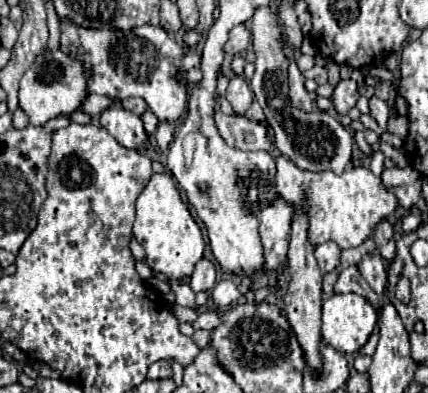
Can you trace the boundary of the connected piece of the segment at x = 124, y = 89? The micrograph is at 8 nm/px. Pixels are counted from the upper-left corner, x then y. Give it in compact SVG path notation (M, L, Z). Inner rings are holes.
M61 21L61 49L79 61L93 65L93 77L89 79L89 89L99 95L113 97L121 101L125 97L141 97L155 117L163 121L177 121L181 109L187 107L189 81L187 71L201 67L201 55L189 47L181 47L173 37L161 27L143 25L131 31L111 31L111 29L83 29L71 21Z

